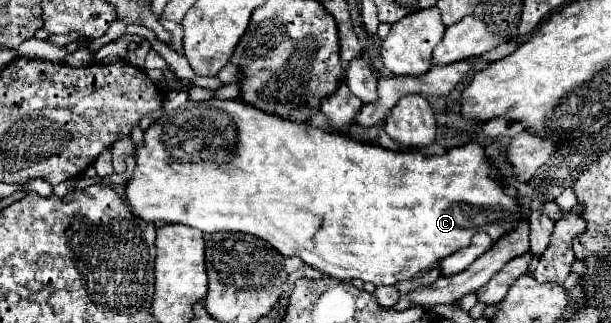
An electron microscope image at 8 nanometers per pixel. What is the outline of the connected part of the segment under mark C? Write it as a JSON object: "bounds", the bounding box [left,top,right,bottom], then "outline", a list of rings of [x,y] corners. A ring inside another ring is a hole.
{"bounds":[123,98,521,286],"outline":[[[213,98],[207,102],[195,102],[191,108],[177,108],[177,110],[165,112],[155,124],[151,124],[143,132],[143,136],[145,136],[143,144],[135,152],[135,170],[125,184],[125,198],[123,198],[123,202],[137,218],[147,222],[161,220],[161,222],[185,224],[205,234],[213,234],[219,230],[253,234],[269,242],[283,256],[297,256],[311,268],[327,276],[333,276],[337,280],[359,278],[363,282],[373,282],[375,286],[397,284],[401,280],[409,280],[417,276],[423,270],[429,270],[449,254],[465,248],[471,242],[475,232],[485,232],[495,242],[503,234],[511,232],[521,220],[515,196],[505,194],[499,180],[489,178],[491,166],[485,158],[483,148],[475,142],[461,148],[451,148],[443,156],[423,156],[421,152],[393,152],[375,144],[365,144],[365,142],[347,138],[339,132],[313,128],[309,124],[291,124],[291,120],[279,120],[279,116],[267,116],[267,112],[259,112],[259,108],[251,108],[249,104],[243,104],[243,100],[237,100],[237,98],[235,100]]]}

